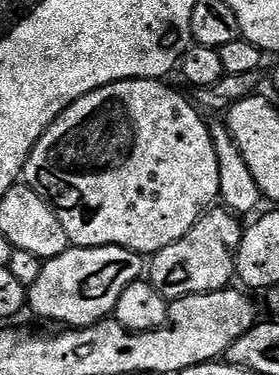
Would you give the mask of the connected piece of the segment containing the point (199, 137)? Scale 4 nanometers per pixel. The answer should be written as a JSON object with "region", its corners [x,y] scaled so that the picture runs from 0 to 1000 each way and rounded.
{"region":[[[448,211],[401,227],[373,227],[244,280],[172,333],[172,344],[129,376],[115,408],[93,432],[86,459],[90,496],[111,499],[151,533],[194,560],[215,600],[229,600],[229,621],[244,621],[254,651],[269,659],[441,659],[462,669],[491,669],[513,685],[548,683],[556,669],[616,653],[616,643],[645,643],[703,600],[703,589],[735,573],[753,541],[785,528],[789,440],[774,429],[774,397],[760,387],[753,328],[731,315],[728,299],[677,261],[667,264],[638,243],[606,232],[606,219],[573,211]]]}

